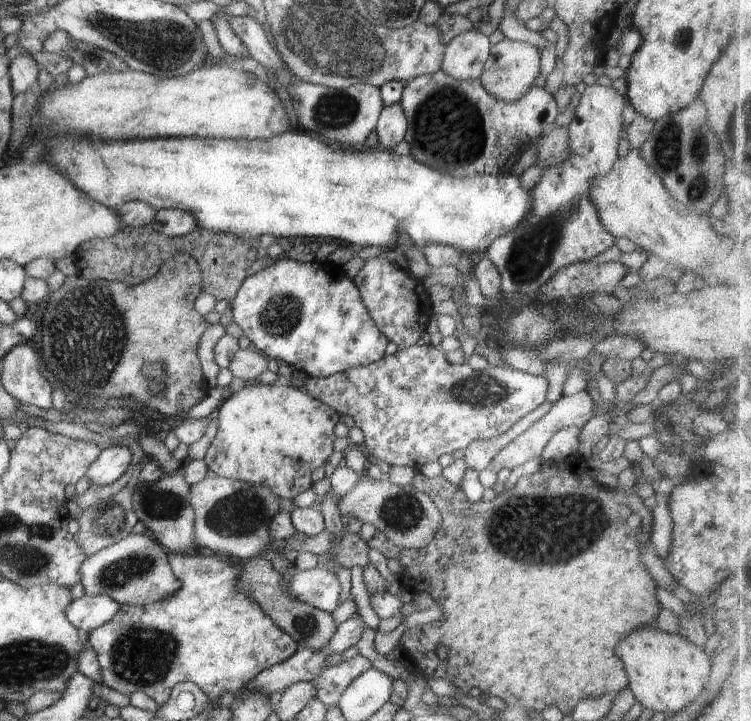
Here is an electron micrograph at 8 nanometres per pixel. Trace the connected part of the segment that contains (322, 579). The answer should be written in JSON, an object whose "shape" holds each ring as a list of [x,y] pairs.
{"shape":[[[324,567],[295,570],[287,577],[286,584],[294,598],[322,612],[331,613],[340,602],[340,580],[333,571]]]}

